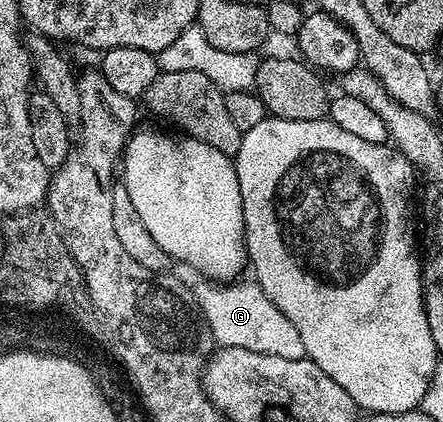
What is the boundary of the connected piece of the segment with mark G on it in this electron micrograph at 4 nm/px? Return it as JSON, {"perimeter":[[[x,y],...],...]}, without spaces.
{"perimeter":[[[199,274],[191,275],[190,278],[188,285],[195,298],[195,304],[206,318],[213,341],[219,347],[254,350],[258,354],[274,354],[278,358],[291,360],[305,359],[302,334],[298,334],[294,322],[290,322],[266,298],[265,292],[255,280],[240,280],[225,286],[217,286]]]}

